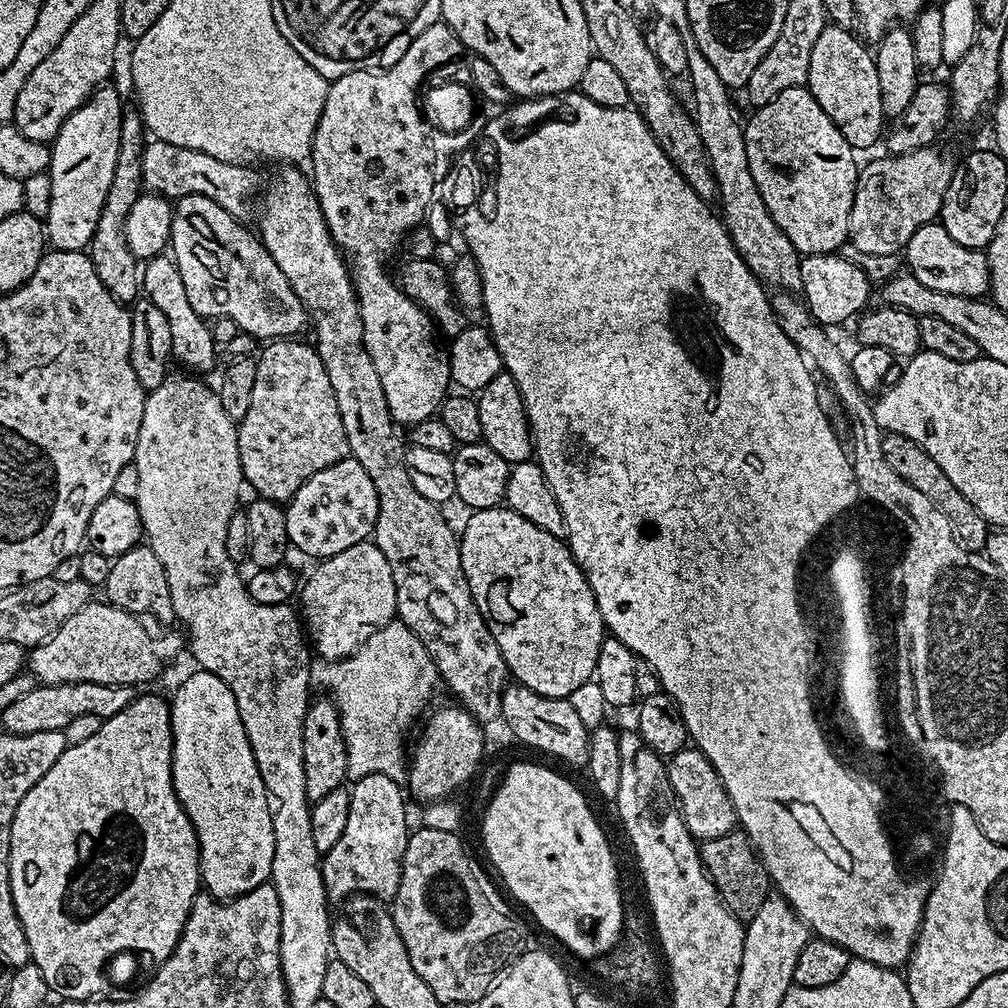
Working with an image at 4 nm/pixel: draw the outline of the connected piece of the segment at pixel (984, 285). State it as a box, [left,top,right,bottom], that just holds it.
[902,222,989,298]

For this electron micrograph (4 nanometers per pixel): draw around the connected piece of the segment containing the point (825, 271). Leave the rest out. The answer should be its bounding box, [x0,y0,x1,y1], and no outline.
[800,254,872,326]

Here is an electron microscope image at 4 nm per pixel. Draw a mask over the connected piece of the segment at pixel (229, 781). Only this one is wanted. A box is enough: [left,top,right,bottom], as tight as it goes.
[170,670,274,899]

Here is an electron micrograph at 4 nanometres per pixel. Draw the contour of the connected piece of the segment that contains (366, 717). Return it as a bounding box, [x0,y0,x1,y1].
[312,618,438,782]

